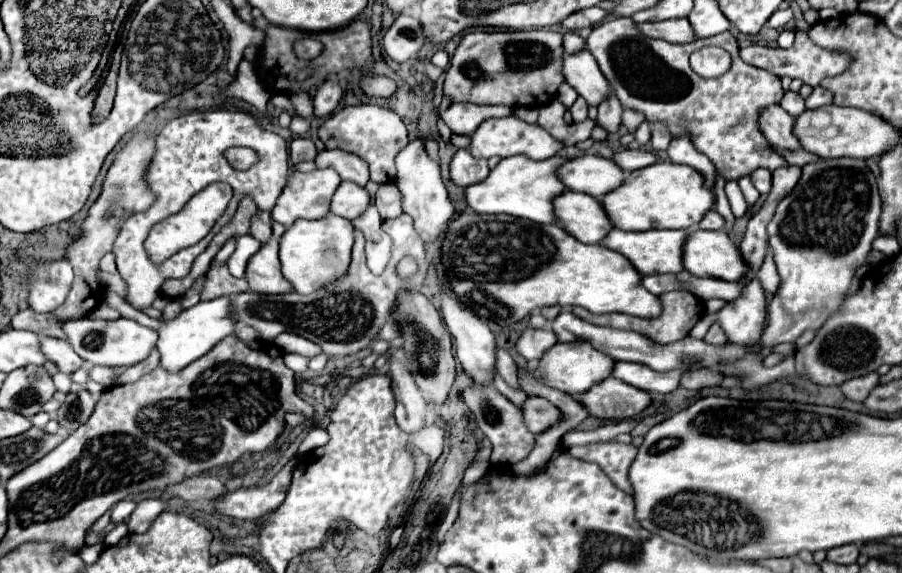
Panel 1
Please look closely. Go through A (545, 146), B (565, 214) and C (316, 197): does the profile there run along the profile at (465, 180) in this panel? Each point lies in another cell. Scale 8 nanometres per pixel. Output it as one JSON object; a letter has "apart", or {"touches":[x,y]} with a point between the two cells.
{"A":{"touches":[476,157]},"B":"apart","C":"apart"}

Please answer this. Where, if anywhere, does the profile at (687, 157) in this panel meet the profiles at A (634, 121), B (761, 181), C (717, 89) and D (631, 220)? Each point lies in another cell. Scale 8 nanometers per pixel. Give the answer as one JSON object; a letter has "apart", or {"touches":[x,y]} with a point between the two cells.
{"A":"apart","B":"apart","C":{"touches":[698,149]},"D":{"touches":[694,168]}}

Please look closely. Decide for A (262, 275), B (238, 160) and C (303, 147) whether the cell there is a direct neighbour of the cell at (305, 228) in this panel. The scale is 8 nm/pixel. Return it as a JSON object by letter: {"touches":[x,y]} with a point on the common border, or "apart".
{"A":{"touches":[280,268]},"B":"apart","C":"apart"}

